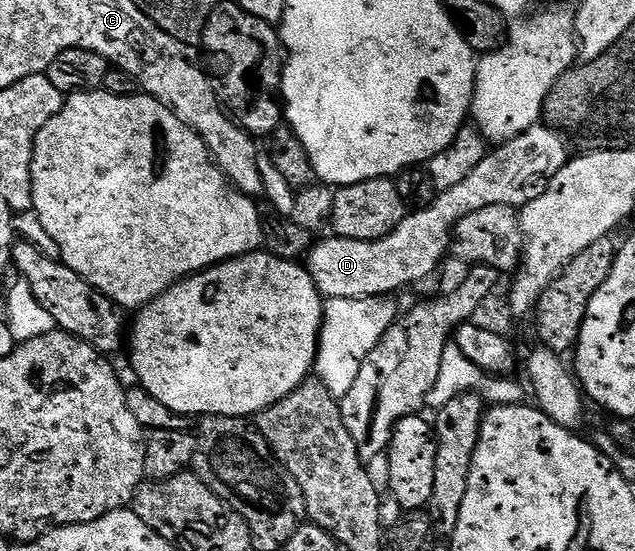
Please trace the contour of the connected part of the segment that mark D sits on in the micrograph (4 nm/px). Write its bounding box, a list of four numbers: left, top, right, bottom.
[304,125,572,299]

